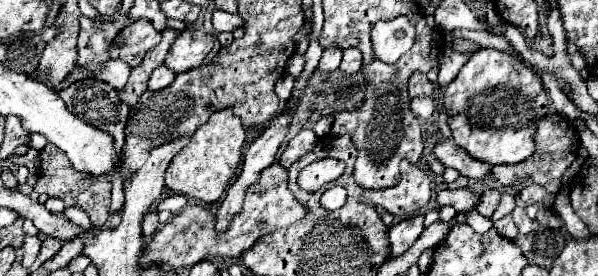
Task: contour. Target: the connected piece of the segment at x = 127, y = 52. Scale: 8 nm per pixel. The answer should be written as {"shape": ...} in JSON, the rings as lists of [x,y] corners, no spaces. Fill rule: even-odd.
{"shape":[[[134,20],[130,26],[118,32],[116,40],[112,40],[108,48],[108,54],[134,68],[142,62],[146,52],[160,42],[160,38],[162,34],[156,32],[148,20]]]}

